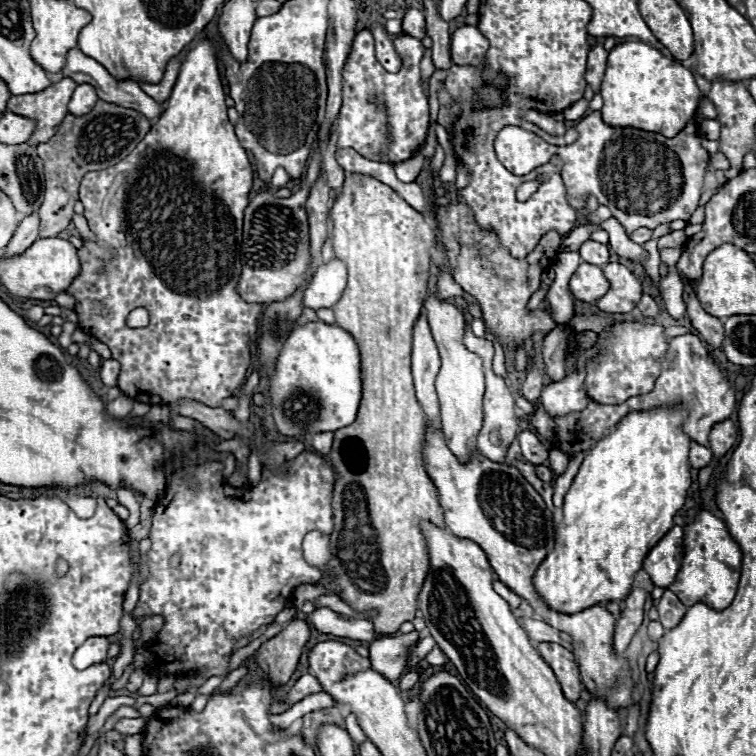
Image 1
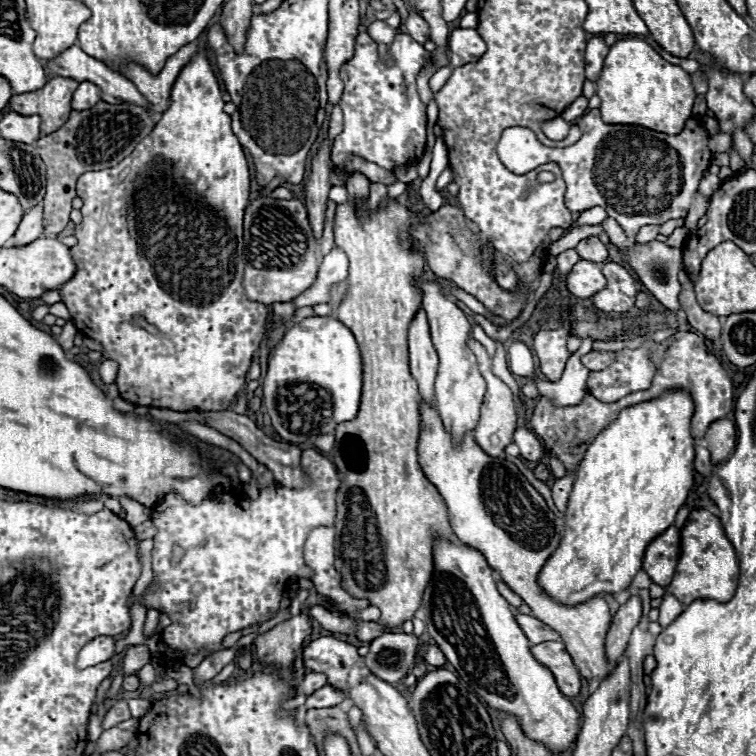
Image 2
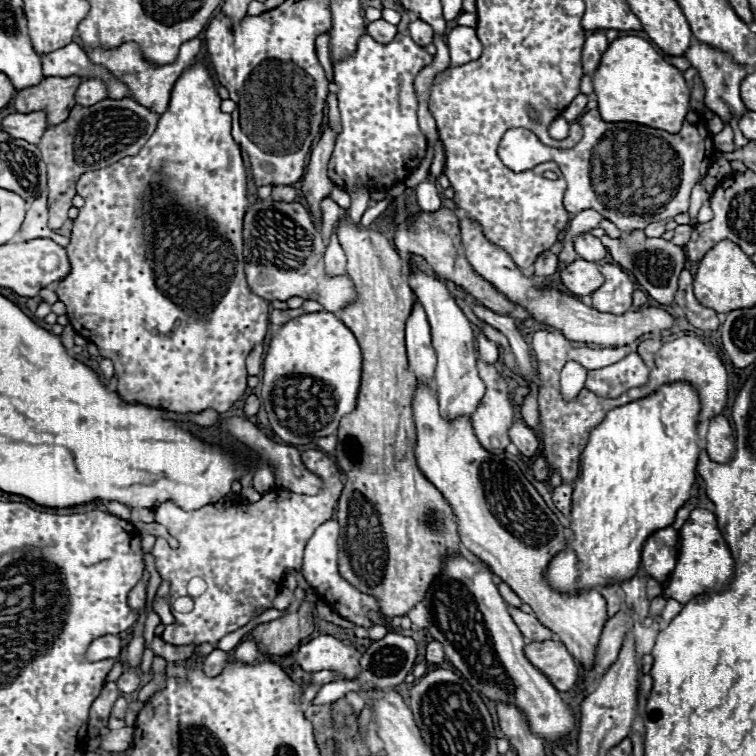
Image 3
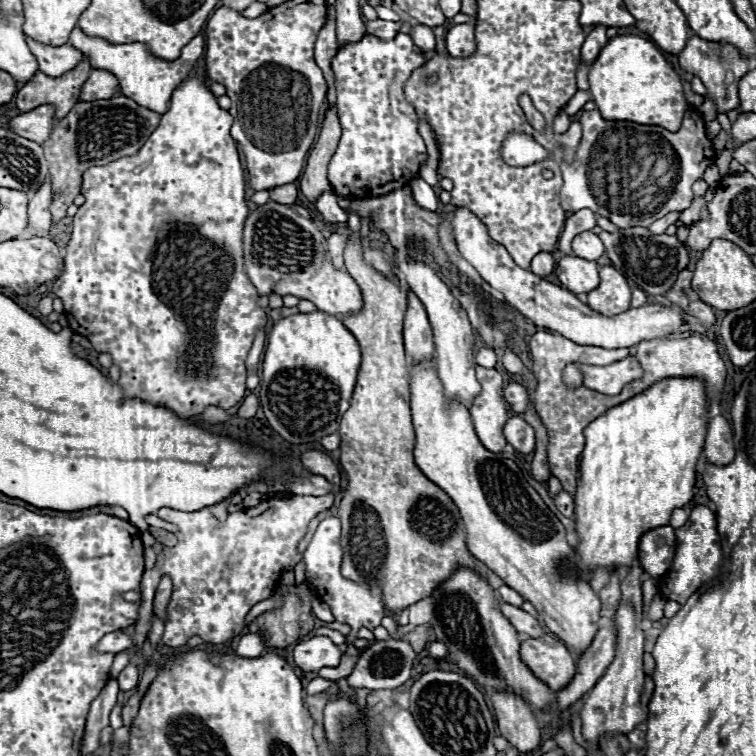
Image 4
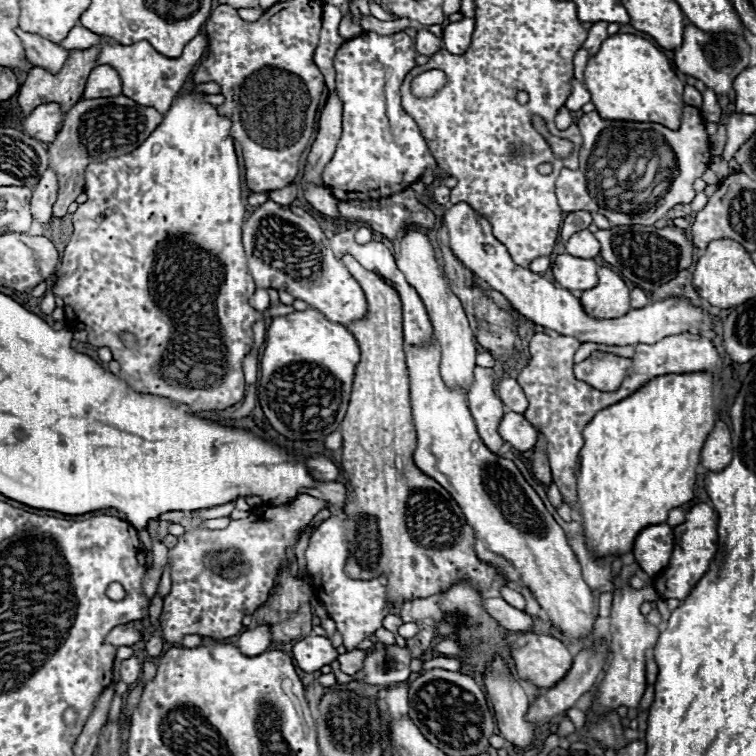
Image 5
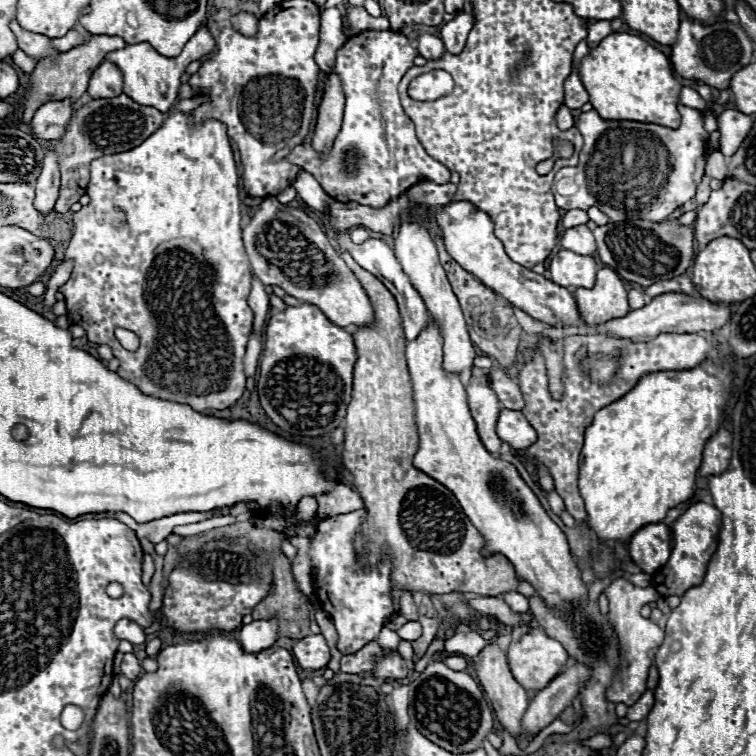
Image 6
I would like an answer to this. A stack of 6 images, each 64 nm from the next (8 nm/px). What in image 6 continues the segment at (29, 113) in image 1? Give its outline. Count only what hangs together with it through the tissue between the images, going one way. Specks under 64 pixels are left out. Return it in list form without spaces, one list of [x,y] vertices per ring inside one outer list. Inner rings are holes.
[[[94,34],[90,36],[84,44],[80,46],[74,46],[72,50],[68,52],[60,52],[56,56],[50,56],[50,58],[42,58],[34,72],[30,74],[30,82],[28,82],[28,88],[26,88],[26,94],[24,94],[24,116],[22,116],[22,122],[24,124],[30,124],[32,122],[32,116],[36,112],[36,108],[44,102],[50,102],[50,100],[64,100],[64,98],[70,98],[72,102],[78,100],[86,88],[88,88],[88,82],[90,82],[90,74],[104,62],[104,56],[108,52],[114,52],[114,50],[120,50],[124,48],[126,42],[118,36],[106,36],[106,34]]]

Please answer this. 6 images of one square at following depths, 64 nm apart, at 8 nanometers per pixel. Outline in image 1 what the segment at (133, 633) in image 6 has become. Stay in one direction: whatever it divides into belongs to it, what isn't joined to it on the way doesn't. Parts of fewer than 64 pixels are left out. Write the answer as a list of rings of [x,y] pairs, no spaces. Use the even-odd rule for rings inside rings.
[[[104,636],[88,638],[88,640],[76,650],[76,654],[74,654],[74,658],[72,658],[74,668],[84,670],[84,668],[88,668],[88,666],[92,666],[92,664],[104,662],[104,660],[106,660],[108,646],[110,646],[110,642],[108,642],[108,638],[104,638]]]

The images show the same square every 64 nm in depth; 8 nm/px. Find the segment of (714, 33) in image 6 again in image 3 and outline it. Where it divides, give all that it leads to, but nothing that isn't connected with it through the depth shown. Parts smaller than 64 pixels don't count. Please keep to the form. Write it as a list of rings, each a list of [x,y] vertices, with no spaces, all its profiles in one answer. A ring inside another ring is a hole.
[[[694,40],[690,44],[690,48],[684,52],[684,58],[690,62],[692,68],[698,70],[704,86],[706,86],[706,96],[704,96],[704,104],[718,114],[724,122],[730,122],[732,116],[740,118],[746,112],[744,102],[740,100],[740,82],[746,78],[746,68],[736,64],[734,58],[730,58],[730,54],[722,52],[722,50],[714,50],[712,46],[706,46],[698,40]]]

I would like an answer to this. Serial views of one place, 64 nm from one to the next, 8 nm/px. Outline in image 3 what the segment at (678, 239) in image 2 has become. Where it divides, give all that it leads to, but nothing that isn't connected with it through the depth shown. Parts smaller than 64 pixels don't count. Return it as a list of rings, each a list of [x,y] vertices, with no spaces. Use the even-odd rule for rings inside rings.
[[[680,224],[680,226],[674,230],[674,244],[684,246],[684,244],[690,240],[690,230],[692,230],[692,226]]]

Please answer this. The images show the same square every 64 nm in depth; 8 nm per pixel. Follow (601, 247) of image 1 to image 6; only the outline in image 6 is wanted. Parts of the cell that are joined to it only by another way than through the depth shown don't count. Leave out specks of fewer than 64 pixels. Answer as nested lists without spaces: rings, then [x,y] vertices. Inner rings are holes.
[[[574,226],[562,234],[562,248],[582,256],[590,256],[596,252],[596,242],[586,226]]]

